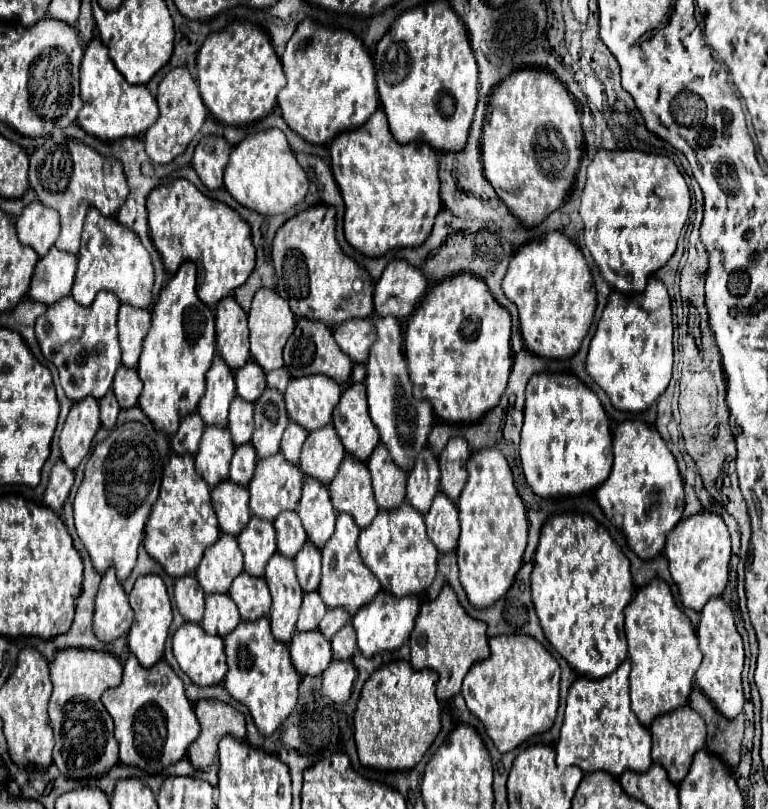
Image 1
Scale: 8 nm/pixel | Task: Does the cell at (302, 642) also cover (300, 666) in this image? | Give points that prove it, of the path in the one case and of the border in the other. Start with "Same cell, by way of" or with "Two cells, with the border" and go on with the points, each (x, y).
Same cell, by way of (298, 654)

